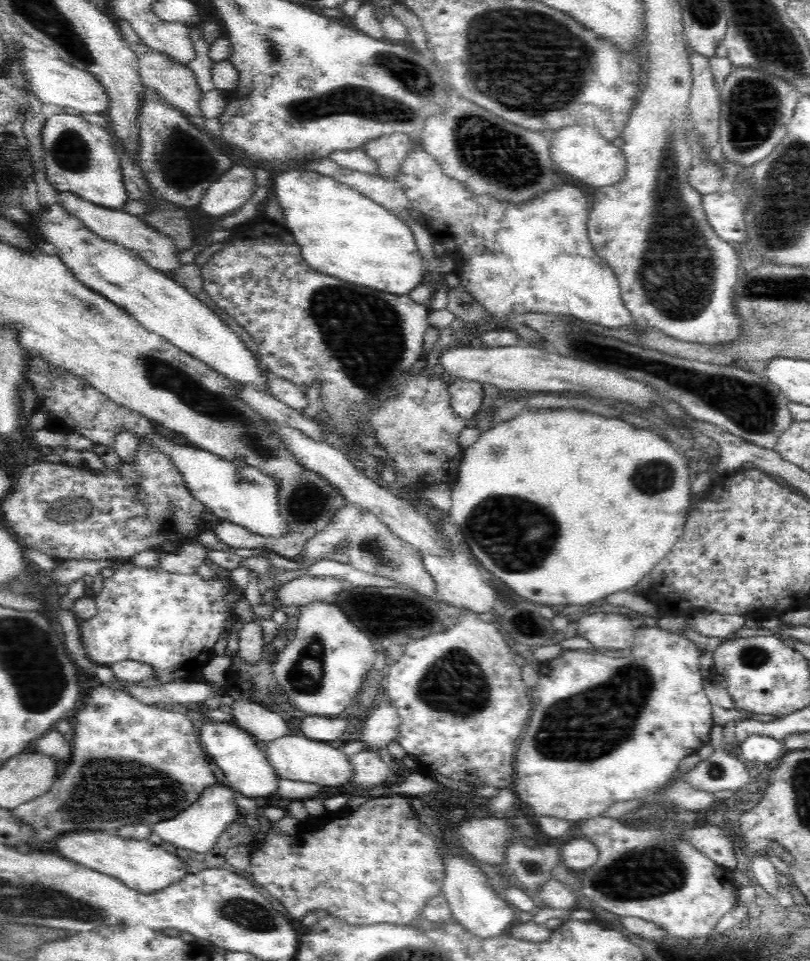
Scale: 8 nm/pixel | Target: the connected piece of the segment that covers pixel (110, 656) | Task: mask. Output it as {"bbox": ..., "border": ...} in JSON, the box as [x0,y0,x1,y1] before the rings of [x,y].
{"bbox":[78,561,230,684],"border":[[[127,561],[116,569],[116,572],[108,578],[103,580],[103,588],[98,594],[93,594],[94,602],[97,608],[93,617],[78,620],[79,632],[81,636],[81,644],[85,649],[85,654],[89,660],[94,662],[100,662],[100,664],[114,664],[121,660],[138,660],[140,662],[146,662],[154,668],[156,668],[156,678],[162,680],[162,684],[168,684],[170,682],[186,682],[194,679],[194,674],[204,668],[204,664],[211,660],[210,654],[212,648],[216,642],[218,642],[218,636],[220,632],[228,632],[230,628],[230,622],[228,622],[228,608],[226,608],[226,596],[228,596],[228,588],[222,580],[212,580],[212,582],[206,582],[202,580],[198,573],[196,574],[178,574],[177,572],[166,571],[159,568],[160,572],[154,572],[154,570],[148,570],[148,568],[140,568],[140,566],[133,565]]]}

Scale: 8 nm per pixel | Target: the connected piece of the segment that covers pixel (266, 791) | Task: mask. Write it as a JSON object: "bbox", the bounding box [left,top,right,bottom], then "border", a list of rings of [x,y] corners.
{"bbox":[199,719,280,798],"border":[[[212,719],[204,720],[200,728],[199,741],[234,790],[250,798],[278,793],[280,778],[265,755],[262,745],[236,722],[230,724],[230,722],[216,722]]]}

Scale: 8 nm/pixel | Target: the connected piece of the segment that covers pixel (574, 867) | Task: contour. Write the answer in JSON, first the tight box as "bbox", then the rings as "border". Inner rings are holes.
{"bbox":[558,839,598,871],"border":[[[568,839],[558,852],[560,863],[572,871],[586,871],[598,862],[598,850],[586,839]]]}

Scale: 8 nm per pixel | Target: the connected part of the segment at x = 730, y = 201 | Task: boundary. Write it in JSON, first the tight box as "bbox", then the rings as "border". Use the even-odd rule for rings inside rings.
{"bbox":[701,188,746,242],"border":[[[725,188],[719,192],[703,194],[701,205],[706,218],[720,238],[728,242],[744,242],[746,240],[746,223],[742,218],[742,202],[740,198]]]}

